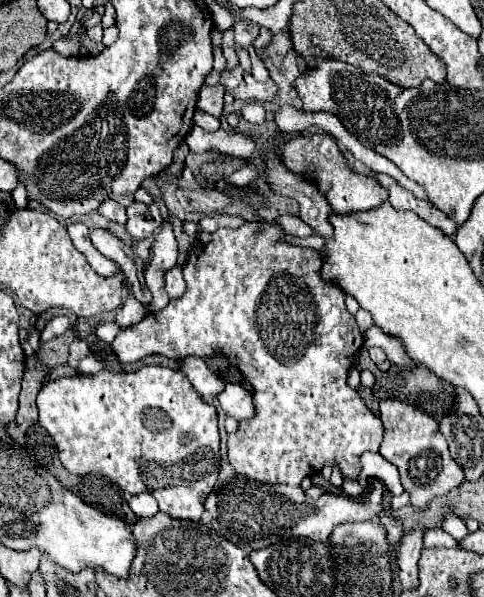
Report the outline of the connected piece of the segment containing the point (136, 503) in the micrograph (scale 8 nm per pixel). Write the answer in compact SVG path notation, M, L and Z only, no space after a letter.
M138 493L128 503L138 517L152 517L158 513L158 503L150 493Z

